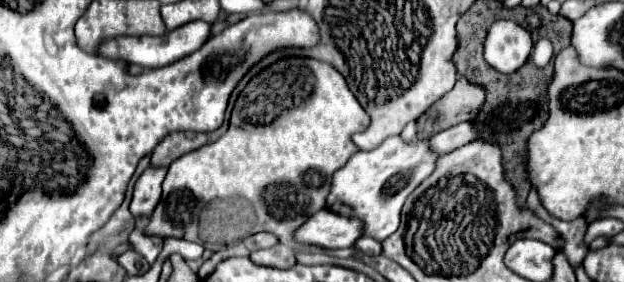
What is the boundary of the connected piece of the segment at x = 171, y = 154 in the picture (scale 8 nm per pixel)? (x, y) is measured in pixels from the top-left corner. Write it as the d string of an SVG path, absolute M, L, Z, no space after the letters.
M227 123L223 127L219 127L217 131L211 131L211 133L195 133L195 131L175 131L175 133L169 133L153 149L151 165L167 167L169 163L179 159L181 155L185 155L189 151L195 151L195 149L207 145L207 143L217 141L225 131L227 131Z

